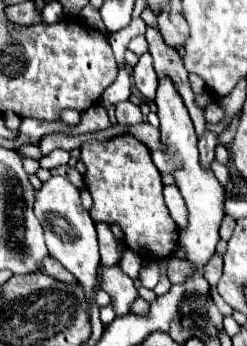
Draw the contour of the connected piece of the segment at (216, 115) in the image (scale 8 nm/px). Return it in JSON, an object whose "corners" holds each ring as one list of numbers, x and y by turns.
{"corners":[[209,103,207,109,205,109,205,119,207,119,209,123,223,123,225,115,223,115,223,111,219,109,217,103]]}

